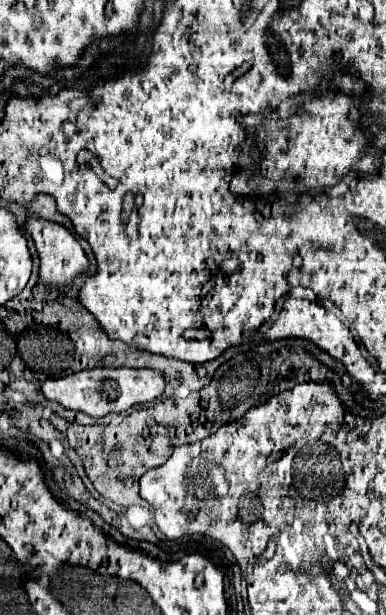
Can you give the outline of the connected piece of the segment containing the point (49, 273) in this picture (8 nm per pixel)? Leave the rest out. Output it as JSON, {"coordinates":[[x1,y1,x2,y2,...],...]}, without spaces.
{"coordinates":[[28,219,24,229,32,235,38,255,40,255,40,281,42,283,58,283,58,285,70,285,80,273,88,269,88,259,80,247,80,243,74,239,74,235,54,223,54,221,44,221,44,219]]}

